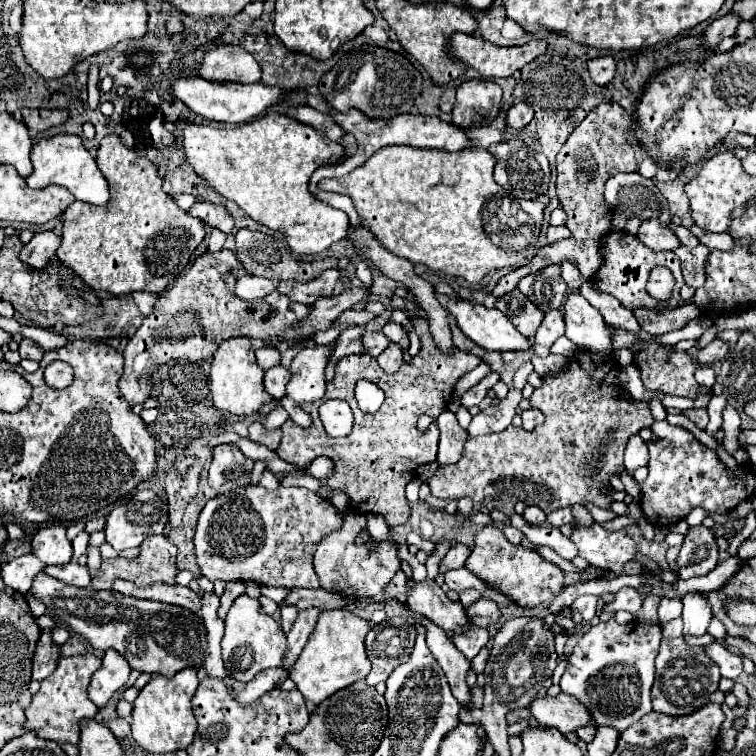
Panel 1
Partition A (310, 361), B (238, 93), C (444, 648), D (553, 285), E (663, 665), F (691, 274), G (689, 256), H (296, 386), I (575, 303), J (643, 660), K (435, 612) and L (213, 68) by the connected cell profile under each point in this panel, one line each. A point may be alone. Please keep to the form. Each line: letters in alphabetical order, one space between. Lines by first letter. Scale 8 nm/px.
A H
B
C
D
E
F G
I
J
K
L

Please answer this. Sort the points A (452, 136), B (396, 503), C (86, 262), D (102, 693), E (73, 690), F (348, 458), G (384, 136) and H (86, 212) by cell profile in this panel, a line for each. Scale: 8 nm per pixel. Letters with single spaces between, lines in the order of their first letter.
A G
B F
C H
D
E

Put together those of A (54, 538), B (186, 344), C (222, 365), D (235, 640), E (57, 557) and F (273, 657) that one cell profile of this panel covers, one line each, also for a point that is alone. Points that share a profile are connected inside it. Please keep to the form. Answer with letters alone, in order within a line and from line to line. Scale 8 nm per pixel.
A E
B
C
D F

